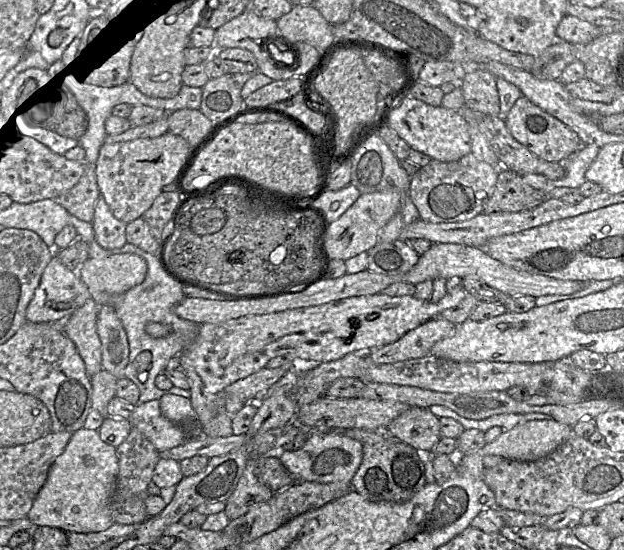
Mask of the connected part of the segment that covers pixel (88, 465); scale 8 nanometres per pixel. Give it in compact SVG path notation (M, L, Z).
M82 427L72 433L65 450L49 468L46 481L36 495L27 517L37 526L56 527L65 532L92 533L106 530L115 523L112 518L112 498L118 473L116 448L103 442L98 430Z

